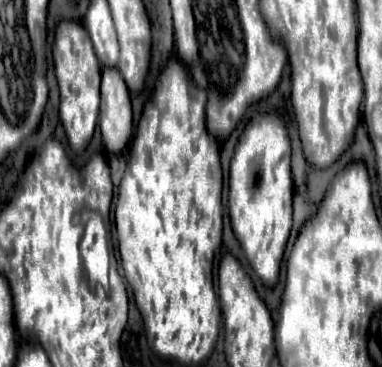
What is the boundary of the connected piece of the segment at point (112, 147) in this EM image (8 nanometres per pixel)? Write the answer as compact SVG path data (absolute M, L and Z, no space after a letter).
M102 69L100 87L100 131L104 147L110 155L118 155L128 147L132 137L132 105L128 87L118 69Z

